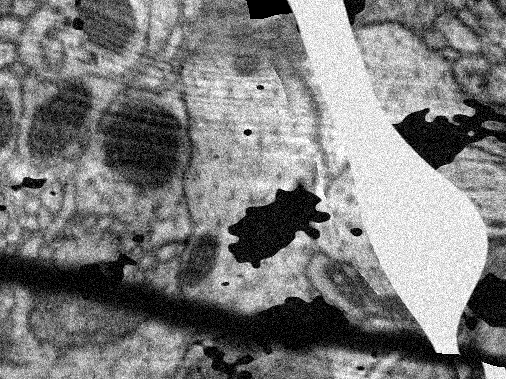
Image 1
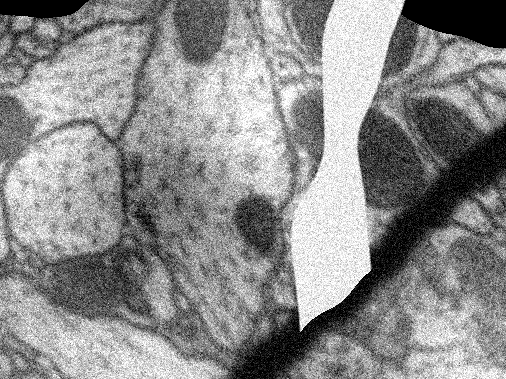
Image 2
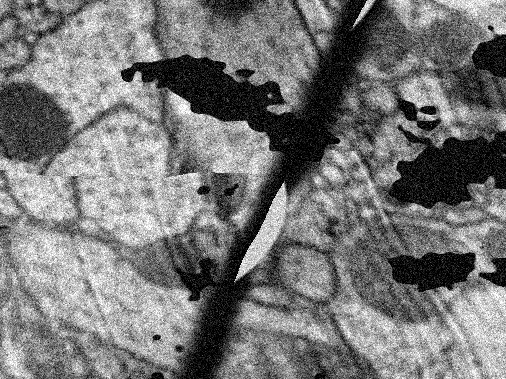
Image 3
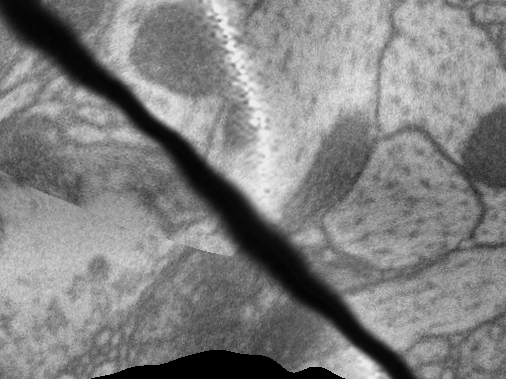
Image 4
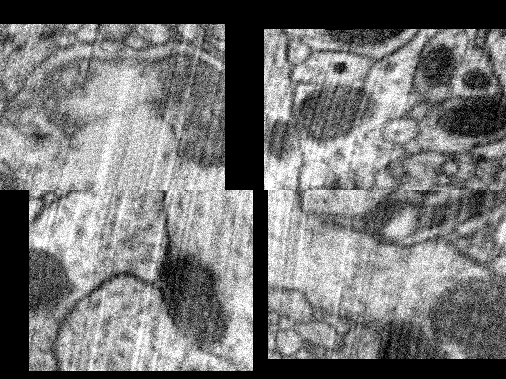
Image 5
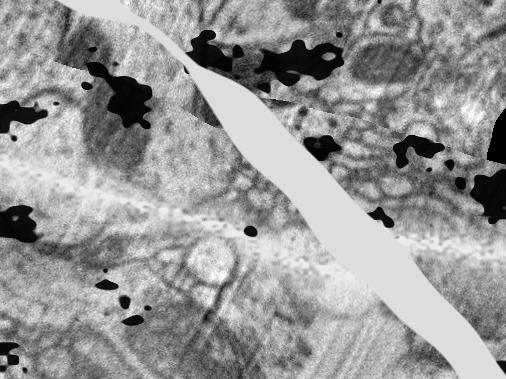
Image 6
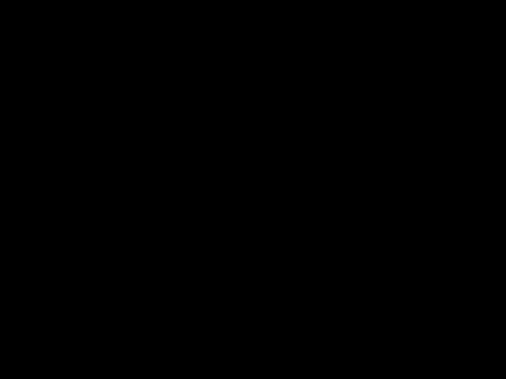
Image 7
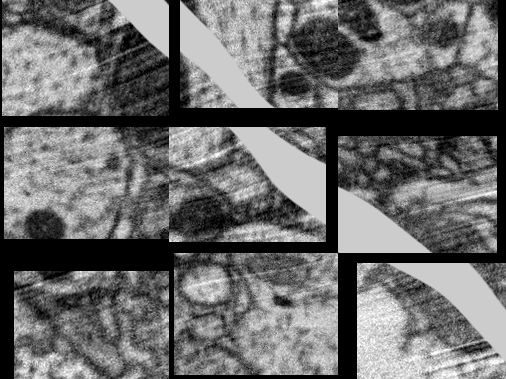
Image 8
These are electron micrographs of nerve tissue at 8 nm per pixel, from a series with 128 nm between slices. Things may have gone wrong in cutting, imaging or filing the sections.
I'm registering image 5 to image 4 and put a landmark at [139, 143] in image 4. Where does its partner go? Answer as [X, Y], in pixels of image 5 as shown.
[114, 55]

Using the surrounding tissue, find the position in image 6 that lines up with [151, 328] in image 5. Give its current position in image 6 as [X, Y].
[65, 161]

